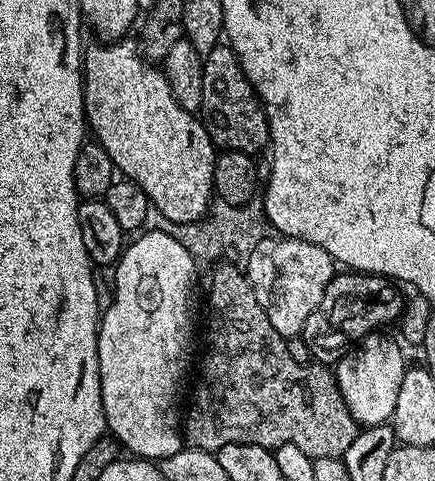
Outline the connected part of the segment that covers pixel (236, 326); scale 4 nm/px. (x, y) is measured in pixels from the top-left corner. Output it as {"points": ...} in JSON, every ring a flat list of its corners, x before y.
{"points":[[219,262,213,268,211,293,207,296,207,304,211,307,211,329,207,332,211,353,203,360,195,401,185,408,185,419,181,424,184,441,192,448,213,453,230,444,256,444,272,450,283,444,296,444,314,459,342,457,343,452,353,446,353,438,357,438,361,425,349,412,349,406,345,406,332,369,322,368,319,362,308,365,293,362,285,337,273,330,269,314,261,310,246,271,235,264,238,263]]}

